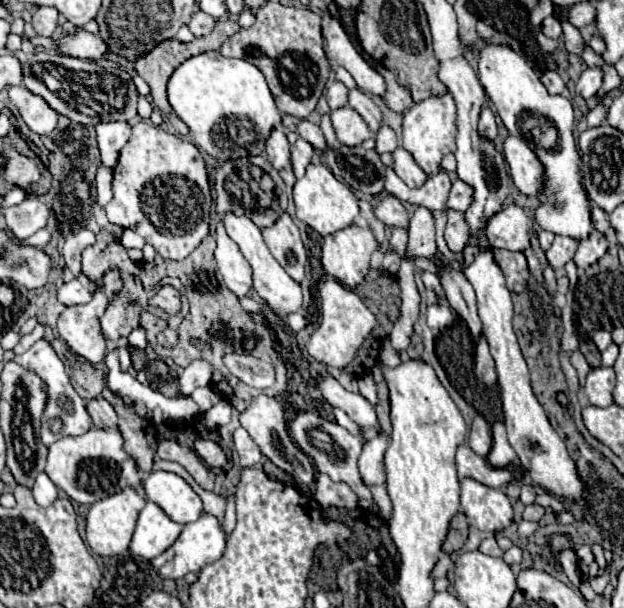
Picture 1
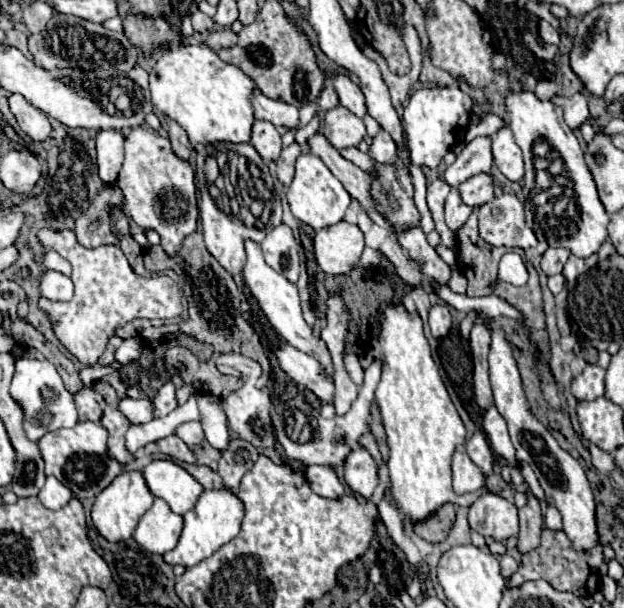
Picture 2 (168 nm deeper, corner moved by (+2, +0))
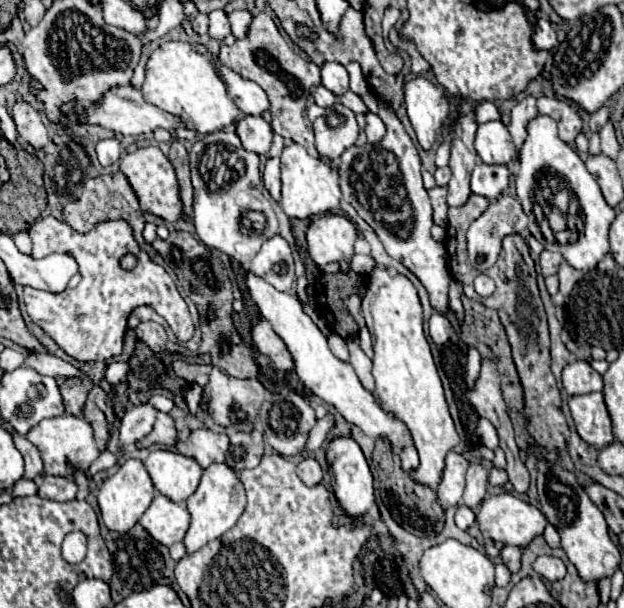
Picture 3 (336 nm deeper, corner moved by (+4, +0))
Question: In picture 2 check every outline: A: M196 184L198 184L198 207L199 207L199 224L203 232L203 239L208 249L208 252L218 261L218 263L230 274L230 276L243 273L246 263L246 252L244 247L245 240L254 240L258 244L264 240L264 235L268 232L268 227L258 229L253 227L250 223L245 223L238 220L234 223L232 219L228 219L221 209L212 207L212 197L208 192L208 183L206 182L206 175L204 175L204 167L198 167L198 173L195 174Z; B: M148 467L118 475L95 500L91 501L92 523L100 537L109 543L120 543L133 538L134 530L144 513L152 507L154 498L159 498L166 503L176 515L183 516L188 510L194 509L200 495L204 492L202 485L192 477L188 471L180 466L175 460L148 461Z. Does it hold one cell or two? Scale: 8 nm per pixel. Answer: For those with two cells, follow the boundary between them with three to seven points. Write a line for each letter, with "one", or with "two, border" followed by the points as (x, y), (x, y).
A: one
B: two, border (141, 470), (145, 485), (154, 497)

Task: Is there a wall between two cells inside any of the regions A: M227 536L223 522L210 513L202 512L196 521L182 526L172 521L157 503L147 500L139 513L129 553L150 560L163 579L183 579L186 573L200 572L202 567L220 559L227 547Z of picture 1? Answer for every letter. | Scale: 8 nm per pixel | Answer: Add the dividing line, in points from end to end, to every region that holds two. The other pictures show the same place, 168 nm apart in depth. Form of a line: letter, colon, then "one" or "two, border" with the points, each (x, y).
A: two, border (183, 526), (172, 544), (150, 560)

